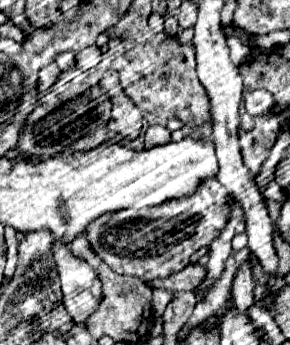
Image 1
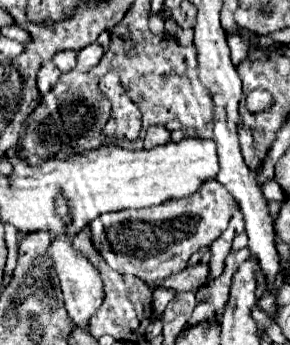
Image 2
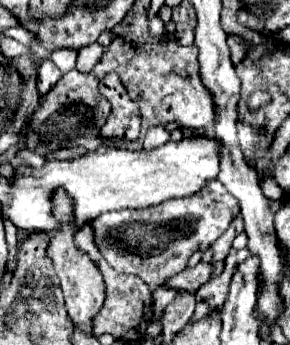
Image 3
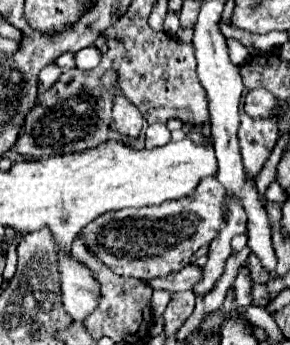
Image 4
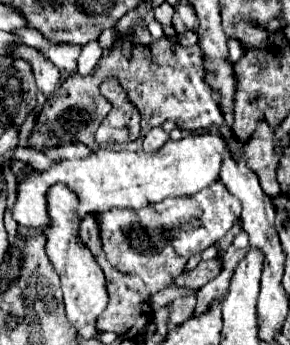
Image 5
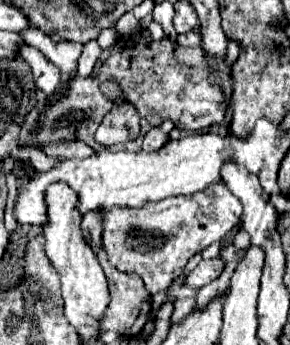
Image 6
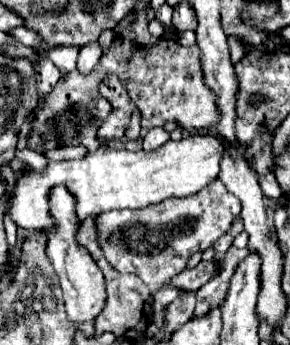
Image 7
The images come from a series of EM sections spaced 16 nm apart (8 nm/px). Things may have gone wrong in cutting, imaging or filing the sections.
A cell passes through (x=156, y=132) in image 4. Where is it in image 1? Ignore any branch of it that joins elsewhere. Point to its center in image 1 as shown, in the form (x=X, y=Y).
(x=156, y=135)

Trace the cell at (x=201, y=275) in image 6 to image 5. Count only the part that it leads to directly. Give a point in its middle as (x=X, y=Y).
(x=207, y=271)

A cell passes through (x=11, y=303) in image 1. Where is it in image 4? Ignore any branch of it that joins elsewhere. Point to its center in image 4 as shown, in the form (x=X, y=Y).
(x=29, y=313)

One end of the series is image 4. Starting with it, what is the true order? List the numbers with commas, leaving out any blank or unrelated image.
4, 1, 2, 3, 7, 5, 6

